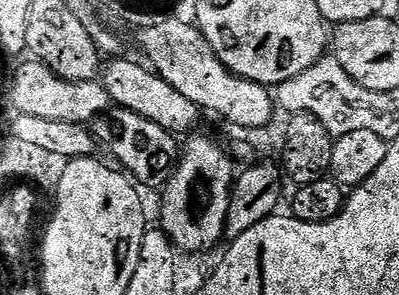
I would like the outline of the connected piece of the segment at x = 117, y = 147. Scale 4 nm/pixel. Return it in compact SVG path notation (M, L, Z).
M110 106L100 116L92 119L90 131L97 145L101 149L105 148L117 160L115 163L137 185L152 184L159 176L167 177L178 163L177 137L171 132L162 130L158 122L150 122L150 118L142 118L142 114L134 114L134 110Z

